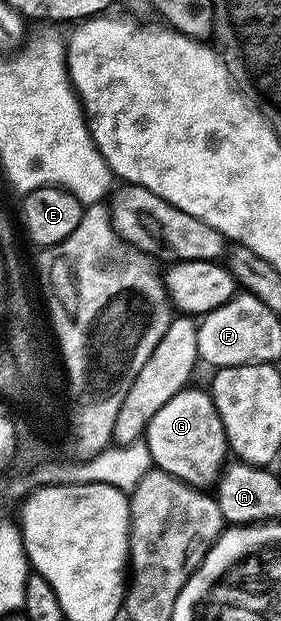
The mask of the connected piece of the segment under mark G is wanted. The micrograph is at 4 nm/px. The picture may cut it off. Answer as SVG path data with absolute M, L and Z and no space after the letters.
M197 385L179 391L148 422L146 442L153 464L192 487L208 489L220 478L230 459L226 429L211 394Z

